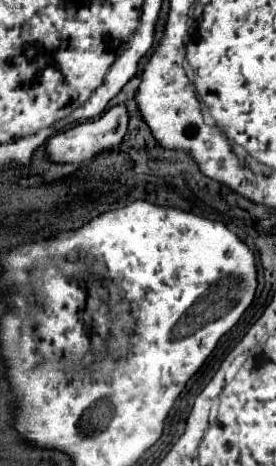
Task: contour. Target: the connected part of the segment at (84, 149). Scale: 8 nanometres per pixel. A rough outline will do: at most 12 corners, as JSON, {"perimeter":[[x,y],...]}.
{"perimeter":[[119,103],[93,121],[53,135],[47,155],[79,163],[117,147],[127,133]]}

